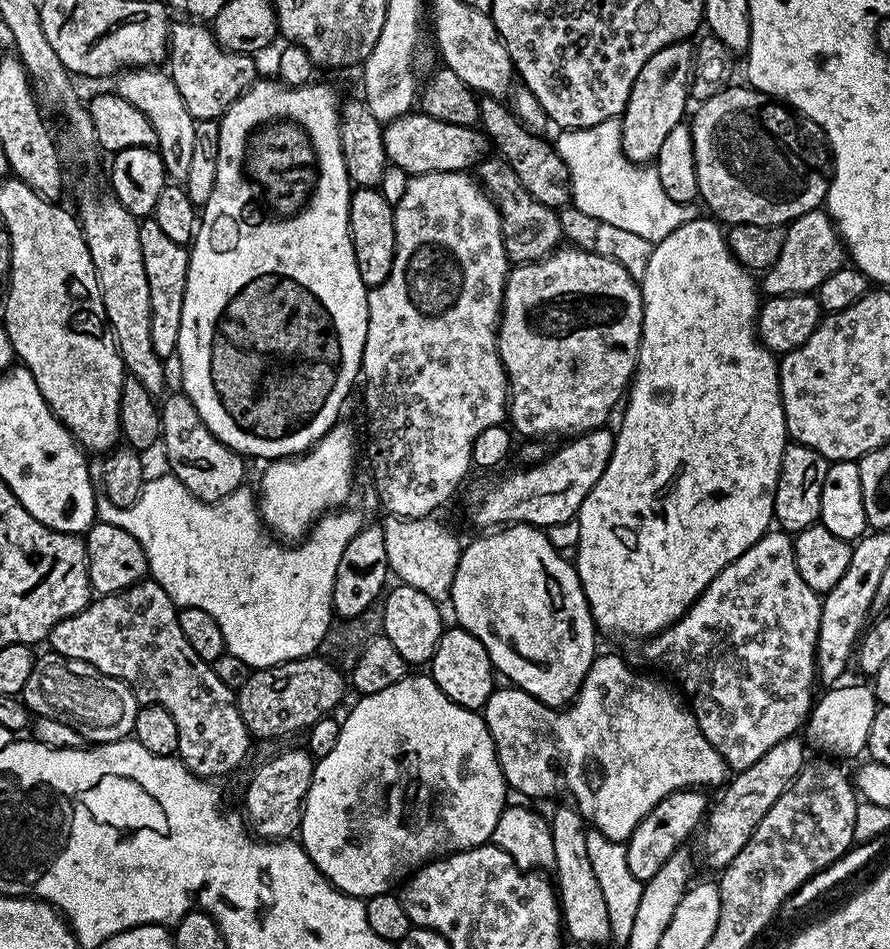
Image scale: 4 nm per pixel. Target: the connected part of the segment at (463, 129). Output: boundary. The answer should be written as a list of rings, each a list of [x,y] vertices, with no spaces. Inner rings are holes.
[[[412,110],[385,123],[383,129],[389,164],[406,170],[409,177],[431,172],[462,172],[471,169],[471,164],[472,167],[479,165],[490,152],[490,141],[479,127],[454,126],[450,122],[430,118],[420,110]]]

